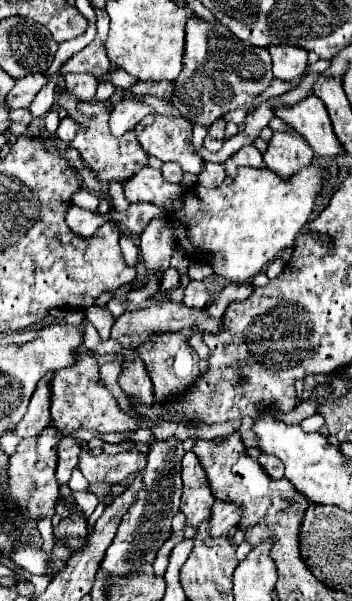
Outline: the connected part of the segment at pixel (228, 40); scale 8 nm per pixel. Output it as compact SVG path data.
M190 16L186 24L184 68L176 78L172 104L192 124L210 128L220 116L250 104L268 88L272 78L272 62L266 48L244 44L222 24Z

